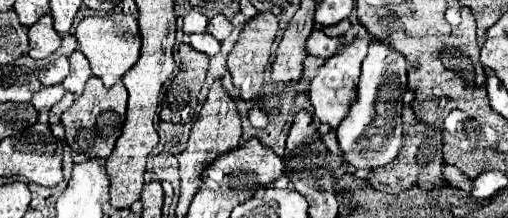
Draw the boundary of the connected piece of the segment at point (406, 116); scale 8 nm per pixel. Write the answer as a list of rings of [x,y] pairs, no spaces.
[[[407,105],[403,107],[403,147],[399,155],[389,165],[373,169],[367,179],[375,189],[381,189],[385,193],[399,193],[411,187],[413,183],[419,183],[421,189],[431,189],[435,185],[441,185],[445,183],[441,173],[441,165],[443,165],[441,149],[443,149],[443,143],[441,143],[439,131],[425,127],[421,121],[417,121],[413,109]]]

